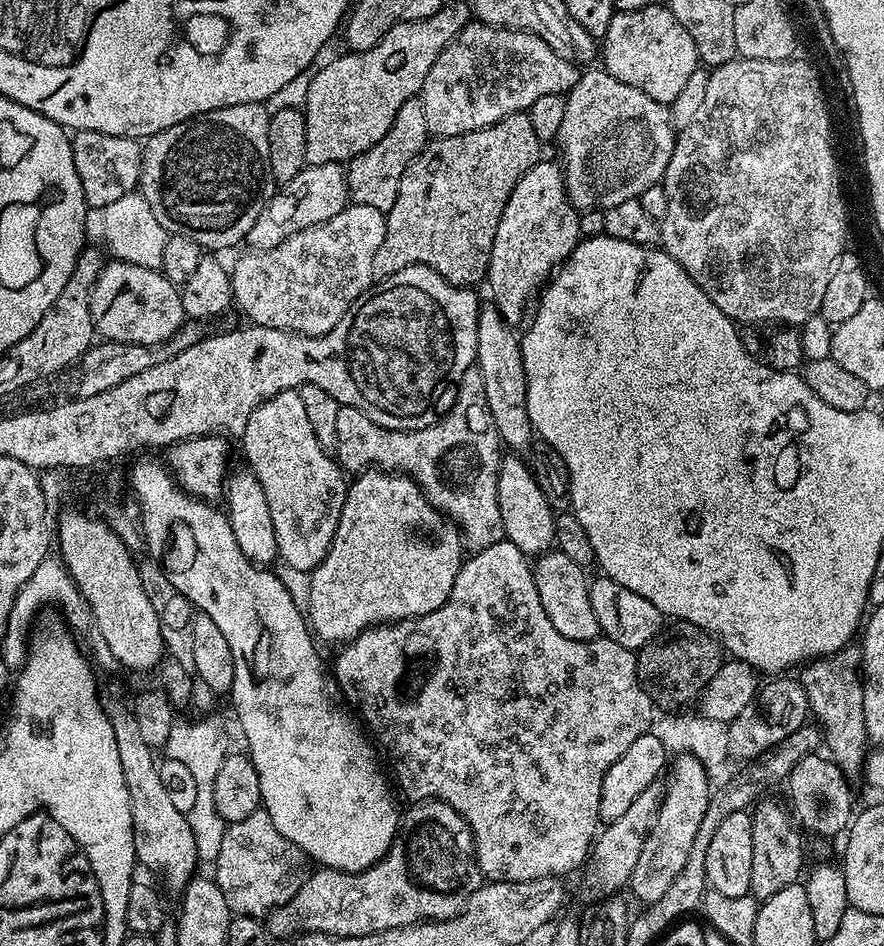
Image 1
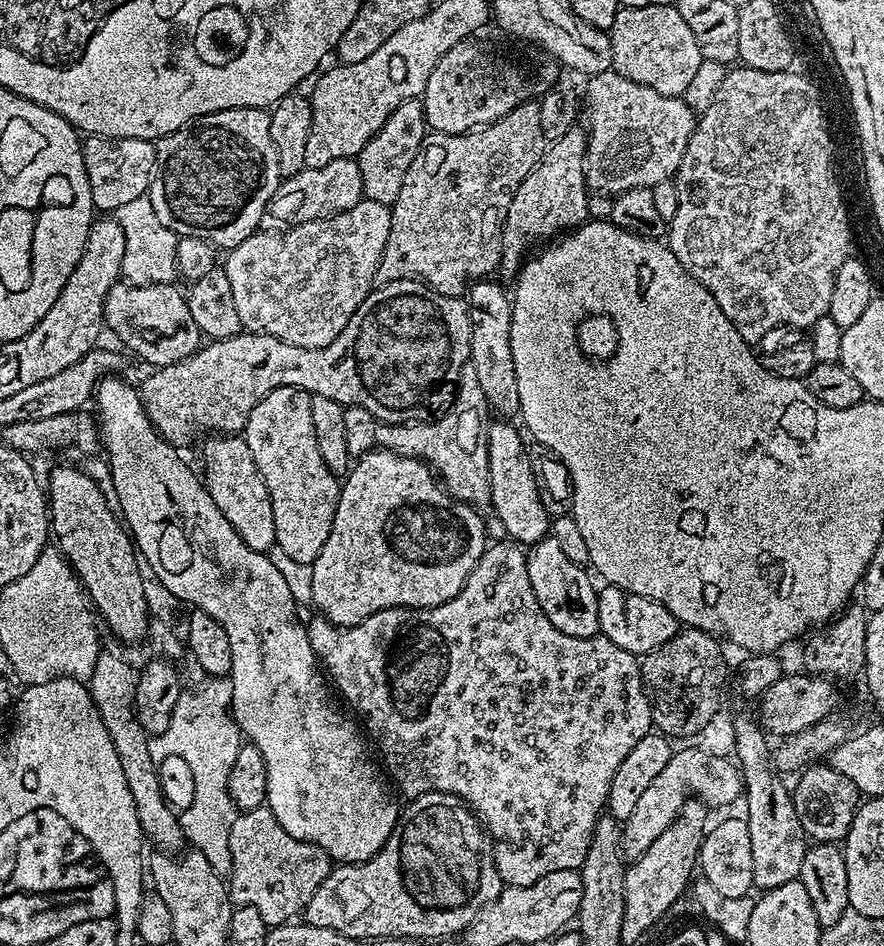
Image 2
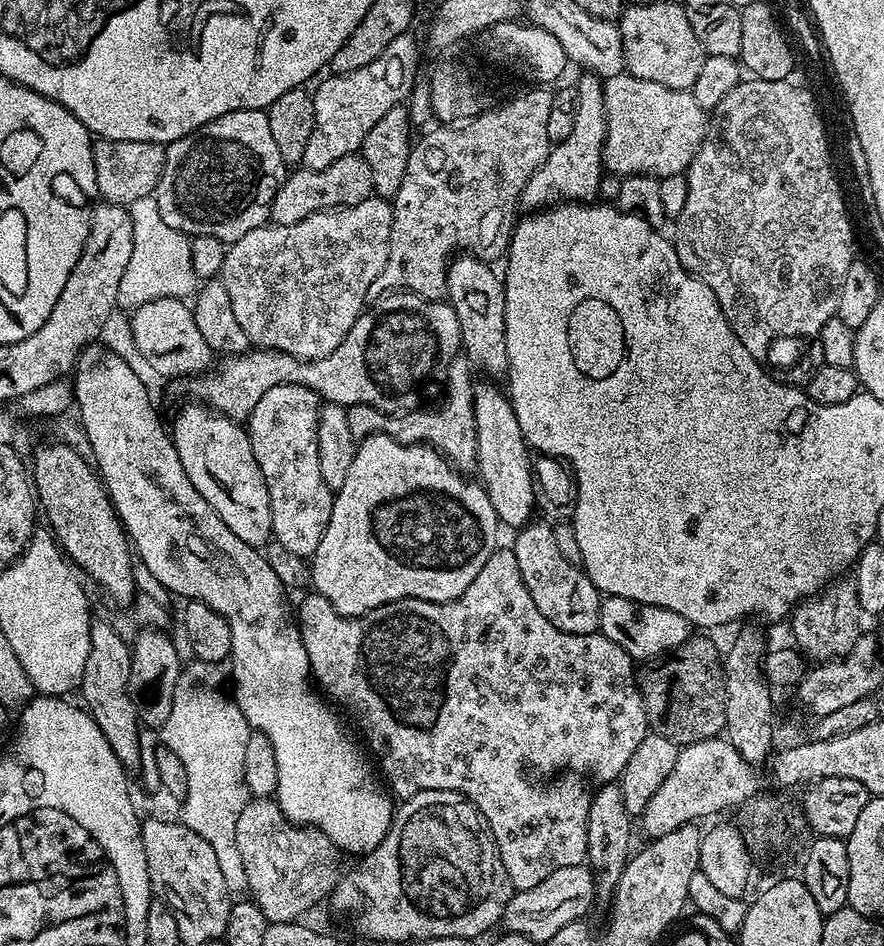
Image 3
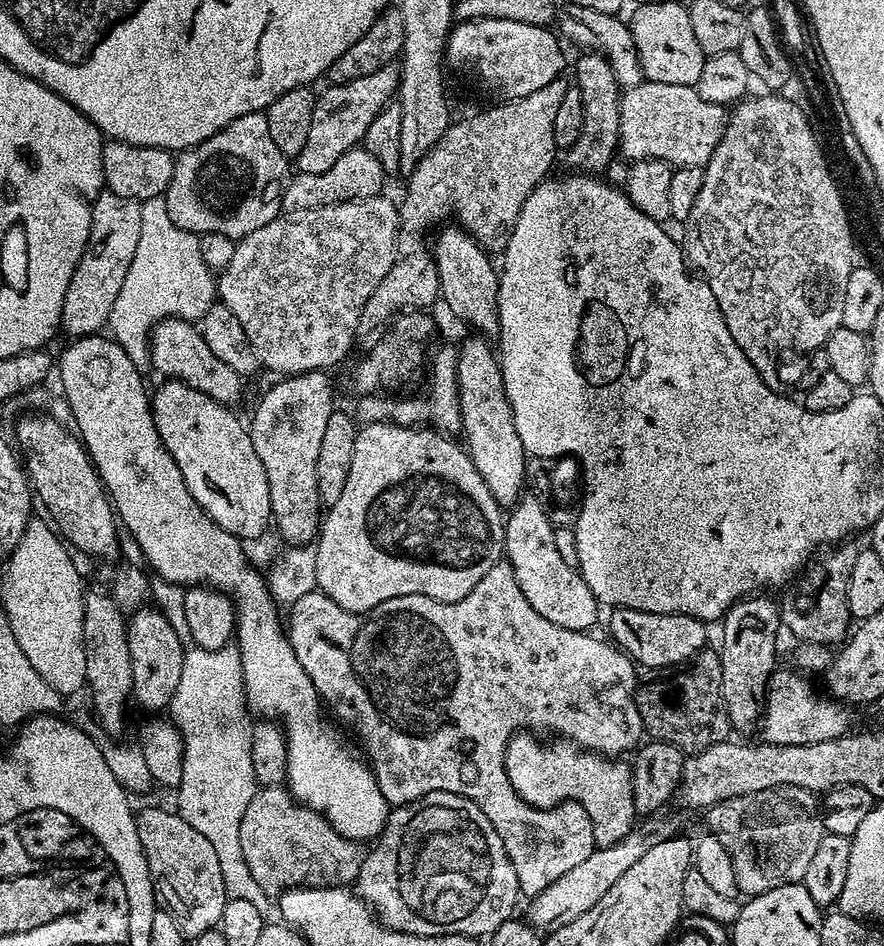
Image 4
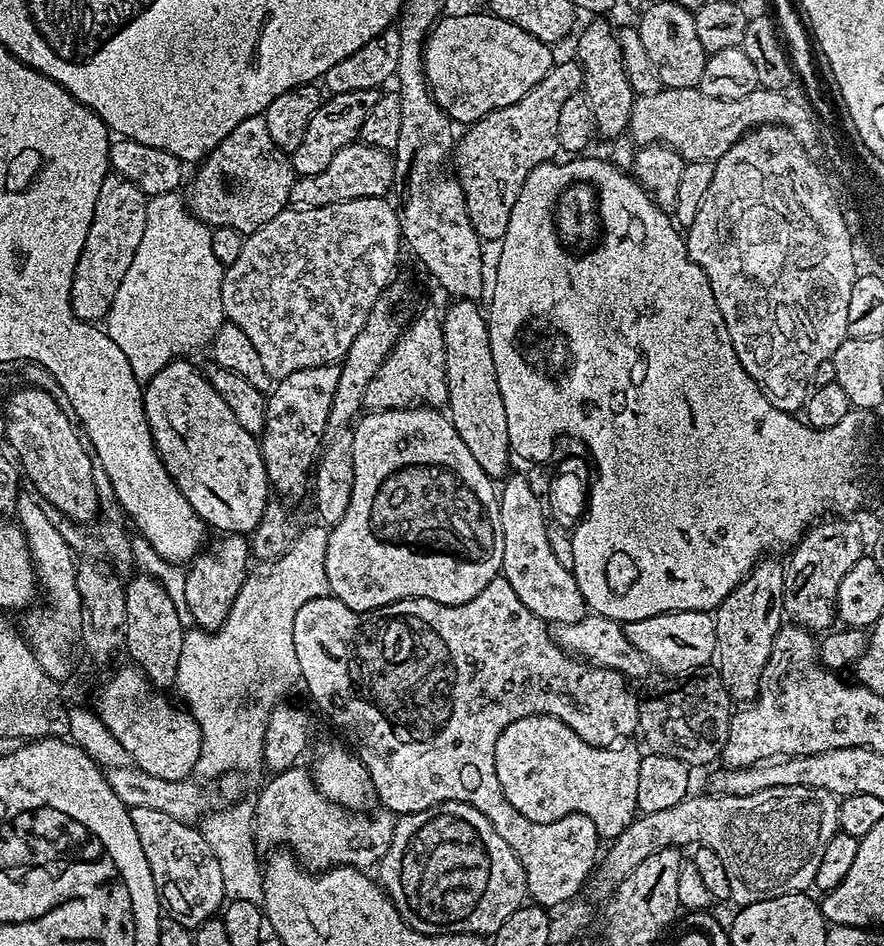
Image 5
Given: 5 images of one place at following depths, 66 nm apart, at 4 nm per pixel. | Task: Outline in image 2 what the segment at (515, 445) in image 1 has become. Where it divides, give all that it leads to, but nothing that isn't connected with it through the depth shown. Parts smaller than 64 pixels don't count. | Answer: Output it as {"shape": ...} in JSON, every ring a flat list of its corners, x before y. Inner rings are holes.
{"shape":[[492,278,475,281,466,293,466,303,470,314,470,354,468,359,474,366,474,374,478,374,478,382,482,386,482,394,486,394,489,409,497,417,516,418,520,415,520,399,518,398,518,374,514,374,514,354,510,354,512,301,509,293,504,293,503,286,495,284,494,281,495,279]]}

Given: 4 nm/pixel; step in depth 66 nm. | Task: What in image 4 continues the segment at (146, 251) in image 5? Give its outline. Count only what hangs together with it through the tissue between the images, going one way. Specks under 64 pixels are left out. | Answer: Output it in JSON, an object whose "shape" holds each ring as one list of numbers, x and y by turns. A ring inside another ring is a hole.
{"shape":[[155,196,149,200,143,201,140,205,142,210,142,234,138,237,138,250,134,250,134,262,130,262,130,270,126,270,126,279,122,281,122,290,118,290,118,298,114,298,114,310,110,310,110,318,108,319,107,327,112,328,110,331,111,339,115,340,117,344,122,346,122,350,126,350,126,354,130,358,130,362,134,362,134,366,138,369,144,370,150,364,150,336,152,329,162,320,175,318,178,320,187,320,189,322,199,322,203,320,204,316,210,310,212,304,217,303,218,300,218,280,211,270,208,269,208,263,204,257,204,251,200,245,200,236,194,232,187,232,182,230,172,219,166,210,166,202,163,196]]}

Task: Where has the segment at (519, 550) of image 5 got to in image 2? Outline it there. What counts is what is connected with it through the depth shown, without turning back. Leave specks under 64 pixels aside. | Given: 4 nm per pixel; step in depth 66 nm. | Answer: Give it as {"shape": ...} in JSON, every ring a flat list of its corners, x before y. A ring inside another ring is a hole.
{"shape":[[551,534,531,545,526,555,526,574,530,574,530,586,534,590,534,598,538,598,538,606,542,606,542,614,546,614,546,618,550,618,550,622,562,630,562,634,578,638,597,635,600,630,596,597,598,588,592,585,593,577,588,577,583,567,566,558]]}

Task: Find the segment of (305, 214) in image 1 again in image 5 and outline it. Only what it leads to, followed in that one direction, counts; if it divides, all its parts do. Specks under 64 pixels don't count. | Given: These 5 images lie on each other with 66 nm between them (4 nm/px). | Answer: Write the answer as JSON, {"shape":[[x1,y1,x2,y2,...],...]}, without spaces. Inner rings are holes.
{"shape":[[353,142,338,150,334,158,330,158,330,166,326,166,322,174,296,179,290,190,288,203,293,208,321,208,354,198,387,197,392,188,392,179,397,179,397,176,393,157,385,149,363,142]]}

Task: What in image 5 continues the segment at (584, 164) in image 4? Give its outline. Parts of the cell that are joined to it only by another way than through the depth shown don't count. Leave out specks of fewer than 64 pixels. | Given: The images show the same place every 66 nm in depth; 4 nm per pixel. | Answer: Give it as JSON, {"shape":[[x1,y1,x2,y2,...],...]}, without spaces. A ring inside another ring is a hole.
{"shape":[[592,18,588,29,577,35,576,53,574,59,584,70,583,93,590,102,590,110,594,110,594,122,597,133,605,136,608,142,616,137,625,135,628,123,632,120,632,104,637,98,637,93,632,91,630,78,626,74,624,65,624,51,620,48,620,37,607,24,607,19]]}

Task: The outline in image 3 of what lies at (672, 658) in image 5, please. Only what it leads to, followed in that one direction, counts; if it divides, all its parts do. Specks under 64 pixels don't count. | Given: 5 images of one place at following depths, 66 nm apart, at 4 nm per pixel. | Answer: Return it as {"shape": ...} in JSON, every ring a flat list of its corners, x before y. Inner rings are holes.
{"shape":[[604,596,600,602,598,631,601,636,610,638,610,642,618,642,618,646,622,646,622,650,626,650,626,654,630,654,633,661,651,662,682,646,682,642,686,642,693,635,694,628,686,618,682,618,682,614,674,614,674,610,669,608,634,602,630,598]]}

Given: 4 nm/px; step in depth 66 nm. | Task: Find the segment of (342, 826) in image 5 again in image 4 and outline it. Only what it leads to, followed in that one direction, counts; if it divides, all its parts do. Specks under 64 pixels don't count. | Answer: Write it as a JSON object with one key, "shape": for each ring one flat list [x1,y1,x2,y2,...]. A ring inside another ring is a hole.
{"shape":[[284,786,257,787,250,806,246,806,246,814,242,814,240,841,250,874,269,894,301,886,351,885,366,855,363,843,338,834,322,814,300,804]]}

